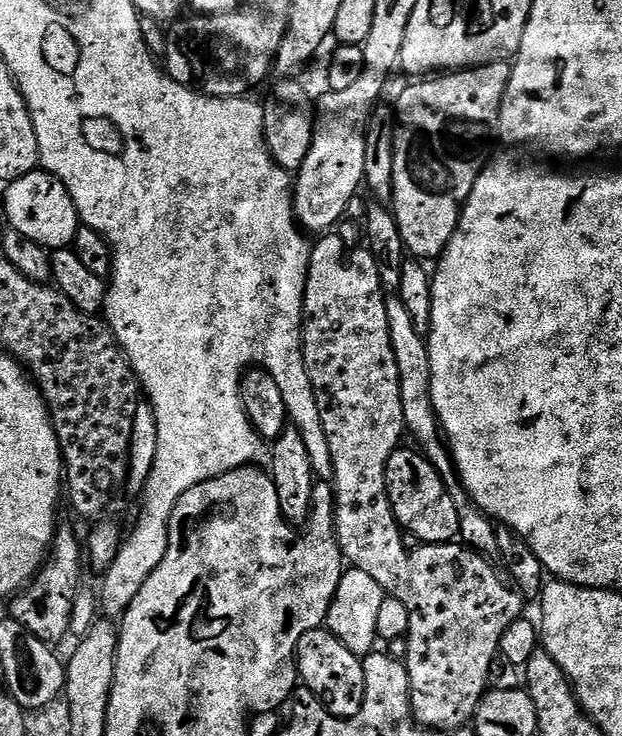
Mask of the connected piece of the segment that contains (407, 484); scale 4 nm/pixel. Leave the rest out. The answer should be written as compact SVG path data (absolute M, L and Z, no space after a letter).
M396 448L394 454L390 454L390 462L386 462L386 490L394 518L409 537L417 536L420 544L453 543L460 535L458 506L454 498L450 498L450 490L446 490L435 466L423 452L412 448Z

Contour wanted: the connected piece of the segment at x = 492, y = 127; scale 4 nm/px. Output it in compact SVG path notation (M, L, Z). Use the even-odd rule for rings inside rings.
M496 60L475 68L452 70L447 74L436 74L431 78L420 78L405 90L400 101L394 104L395 119L399 131L396 133L394 154L393 192L390 211L398 222L405 249L421 262L439 261L460 221L460 211L474 190L480 172L490 159L488 147L498 136L500 107L510 82L512 65L507 60Z

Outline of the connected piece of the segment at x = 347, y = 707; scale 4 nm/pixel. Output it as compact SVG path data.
M327 627L315 628L302 634L302 642L298 642L296 651L296 674L299 683L317 696L332 716L341 716L349 720L358 710L362 710L362 702L366 694L366 678L364 677L364 661L355 656L333 632Z

